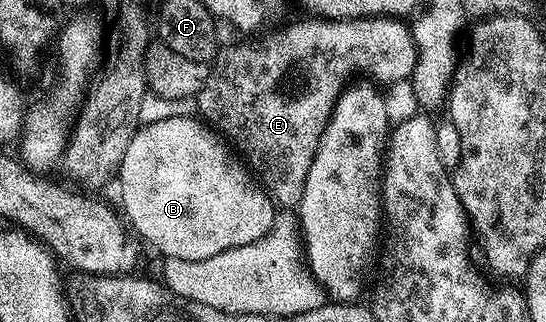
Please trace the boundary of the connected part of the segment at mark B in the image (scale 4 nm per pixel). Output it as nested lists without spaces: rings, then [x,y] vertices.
[[[195,116],[162,119],[162,123],[141,125],[134,139],[130,139],[126,155],[122,155],[119,180],[120,201],[124,204],[122,213],[127,224],[141,242],[149,241],[164,257],[195,261],[210,259],[210,255],[262,239],[278,220],[277,206],[264,186],[241,164],[237,154]]]

